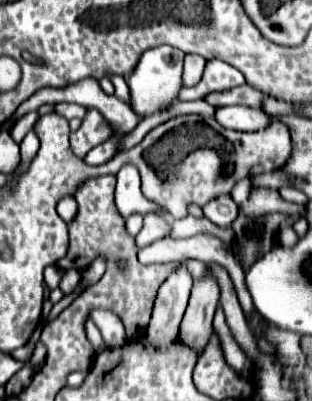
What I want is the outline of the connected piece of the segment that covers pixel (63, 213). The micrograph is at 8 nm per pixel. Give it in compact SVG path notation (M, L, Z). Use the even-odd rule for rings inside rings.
M64 197L64 199L60 199L58 201L58 215L68 223L68 219L72 221L72 217L76 215L76 201L74 199L68 199L68 197Z

